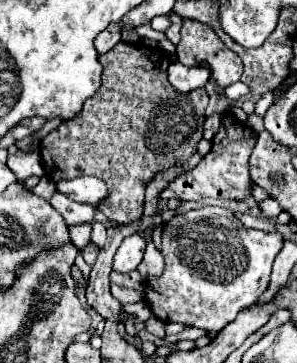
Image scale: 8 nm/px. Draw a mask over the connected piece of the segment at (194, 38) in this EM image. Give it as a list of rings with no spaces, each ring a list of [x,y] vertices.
[[[186,18],[182,24],[182,40],[176,54],[178,62],[184,66],[198,66],[202,60],[206,60],[216,82],[222,88],[238,82],[242,76],[244,66],[240,62],[240,56],[228,50],[208,24],[192,22]]]

